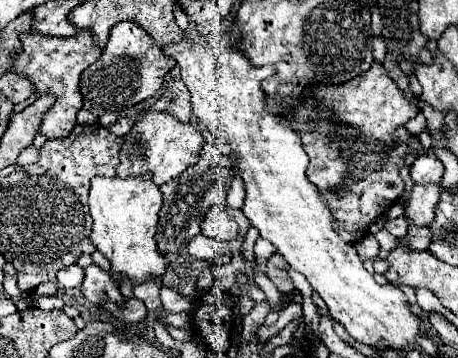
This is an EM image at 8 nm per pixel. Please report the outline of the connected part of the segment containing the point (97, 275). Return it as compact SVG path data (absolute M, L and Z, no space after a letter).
M90 264L84 268L84 272L86 272L86 276L84 276L80 290L90 302L100 304L102 300L110 300L110 302L122 304L124 296L120 292L120 286L114 282L114 278L110 278L110 274L106 270L102 270L96 264Z

